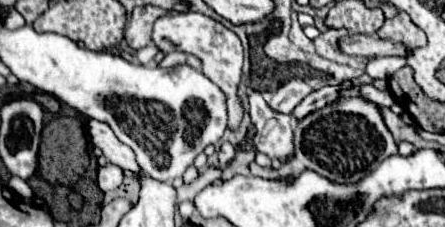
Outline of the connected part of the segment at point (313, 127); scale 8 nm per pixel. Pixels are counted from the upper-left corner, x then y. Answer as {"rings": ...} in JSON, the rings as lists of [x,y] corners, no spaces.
{"rings":[[[338,97],[324,109],[306,115],[294,129],[294,147],[296,153],[290,165],[282,165],[278,171],[274,171],[271,166],[261,167],[252,162],[249,166],[251,173],[264,179],[278,179],[290,183],[302,171],[310,169],[330,179],[332,183],[352,185],[372,173],[386,157],[398,153],[398,145],[386,129],[376,105],[360,97]]]}

